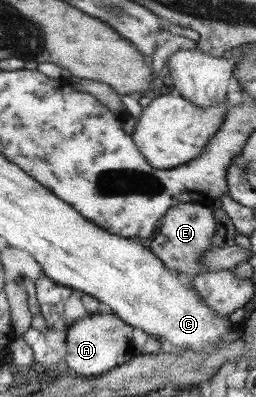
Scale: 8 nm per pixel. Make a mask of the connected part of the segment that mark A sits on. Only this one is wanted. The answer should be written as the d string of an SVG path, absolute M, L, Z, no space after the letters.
M86 314L68 327L66 333L66 353L64 359L67 366L76 376L99 376L131 360L138 353L131 339L132 326L125 324L113 314Z

